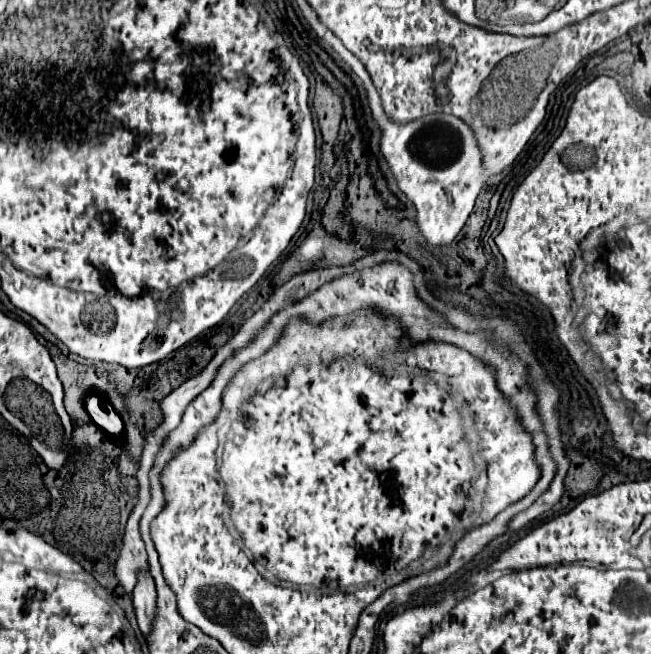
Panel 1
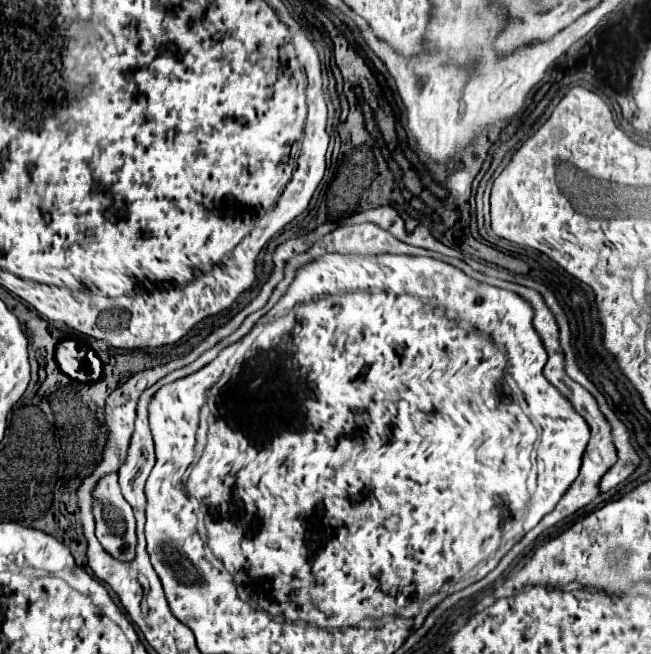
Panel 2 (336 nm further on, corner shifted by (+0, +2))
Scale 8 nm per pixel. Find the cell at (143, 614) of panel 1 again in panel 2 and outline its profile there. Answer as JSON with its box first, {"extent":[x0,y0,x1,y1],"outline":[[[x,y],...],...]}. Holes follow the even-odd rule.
{"extent":[93,472,135,560],"outline":[[[117,472],[107,474],[107,478],[101,478],[93,488],[93,518],[95,518],[95,534],[101,546],[119,560],[133,560],[135,558],[135,518],[133,510],[127,504],[127,500],[121,494]]]}

